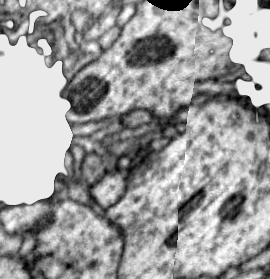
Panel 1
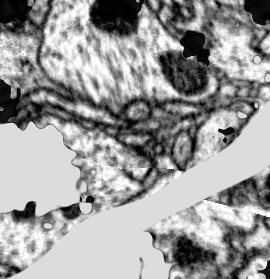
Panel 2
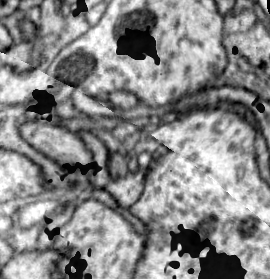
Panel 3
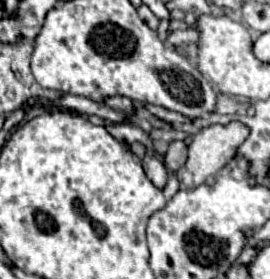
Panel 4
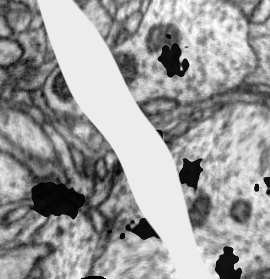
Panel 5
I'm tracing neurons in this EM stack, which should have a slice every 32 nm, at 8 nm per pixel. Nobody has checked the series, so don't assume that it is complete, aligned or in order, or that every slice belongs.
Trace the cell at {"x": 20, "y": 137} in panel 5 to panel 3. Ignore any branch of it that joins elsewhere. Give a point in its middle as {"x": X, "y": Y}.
{"x": 54, "y": 140}

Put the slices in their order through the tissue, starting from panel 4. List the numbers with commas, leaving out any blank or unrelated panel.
4, 2, 1, 3, 5

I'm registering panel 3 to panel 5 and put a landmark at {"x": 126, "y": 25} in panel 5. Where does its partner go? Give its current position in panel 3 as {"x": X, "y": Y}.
{"x": 83, "y": 21}

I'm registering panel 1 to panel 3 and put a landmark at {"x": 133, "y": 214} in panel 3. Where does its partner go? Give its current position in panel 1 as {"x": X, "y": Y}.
{"x": 115, "y": 217}

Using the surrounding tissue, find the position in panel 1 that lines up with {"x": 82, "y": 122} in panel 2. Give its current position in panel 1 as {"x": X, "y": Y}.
{"x": 205, "y": 97}

